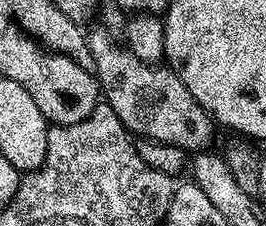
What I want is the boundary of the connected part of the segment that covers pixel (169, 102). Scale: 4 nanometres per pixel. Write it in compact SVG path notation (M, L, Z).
M97 27L85 34L85 48L94 60L92 72L96 76L98 86L101 89L101 96L105 104L112 107L112 111L120 119L120 123L125 127L127 134L135 138L146 138L158 141L161 144L168 144L172 147L185 151L206 151L211 148L210 140L214 137L215 122L204 107L184 87L182 80L174 73L174 70L162 63L151 63L136 59L129 47L119 43L113 35L104 27Z

